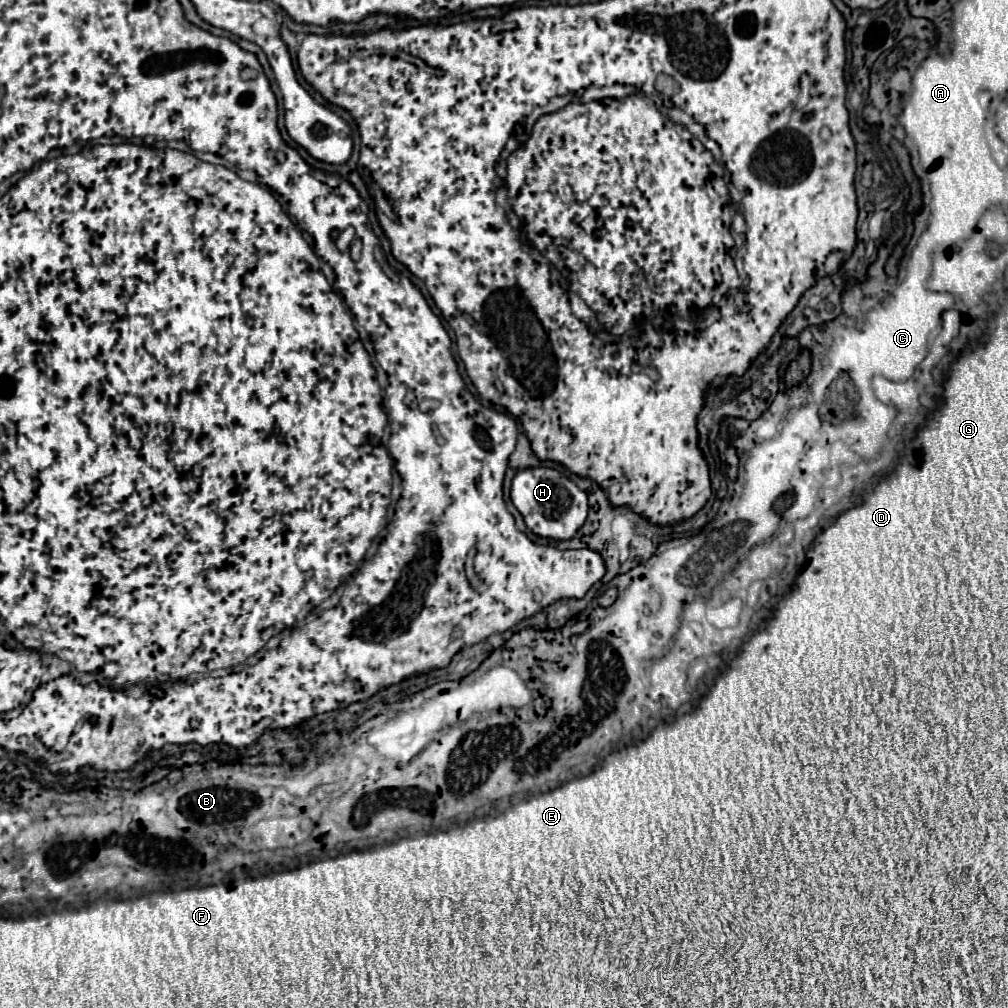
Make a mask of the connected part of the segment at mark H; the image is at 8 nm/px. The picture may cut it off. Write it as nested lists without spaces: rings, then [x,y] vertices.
[[[532,467],[518,471],[512,479],[510,499],[514,507],[522,513],[526,527],[538,537],[564,541],[572,539],[576,531],[584,525],[588,515],[588,495],[580,491],[574,481],[550,467]]]

